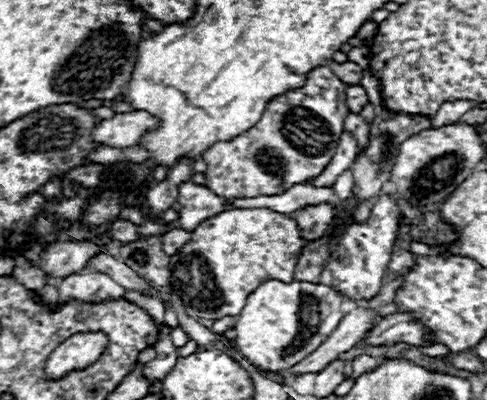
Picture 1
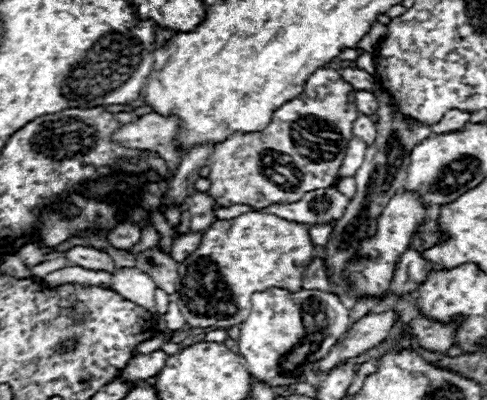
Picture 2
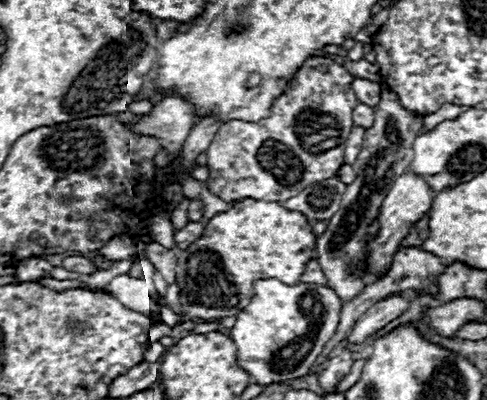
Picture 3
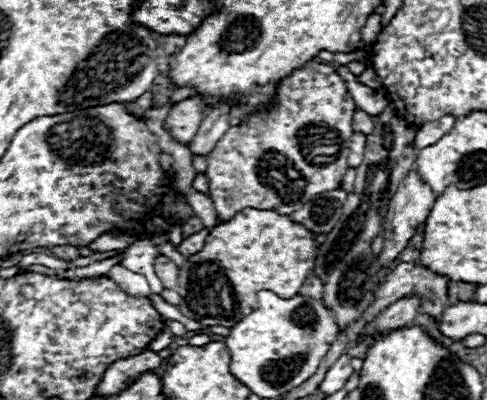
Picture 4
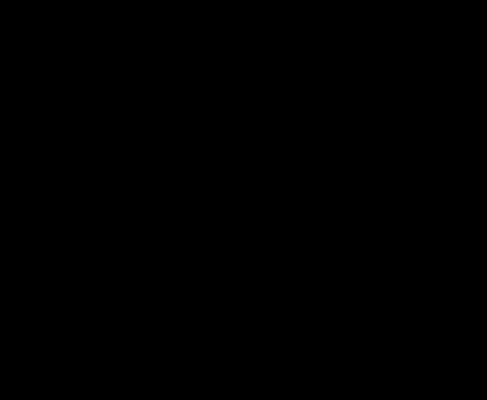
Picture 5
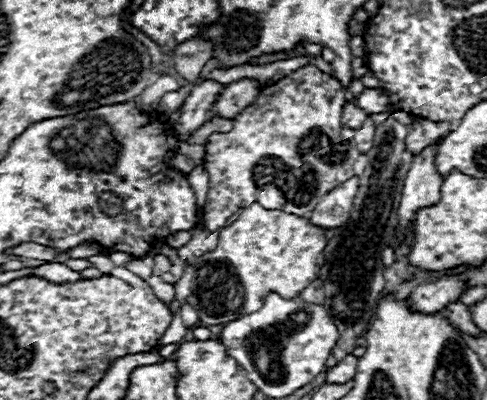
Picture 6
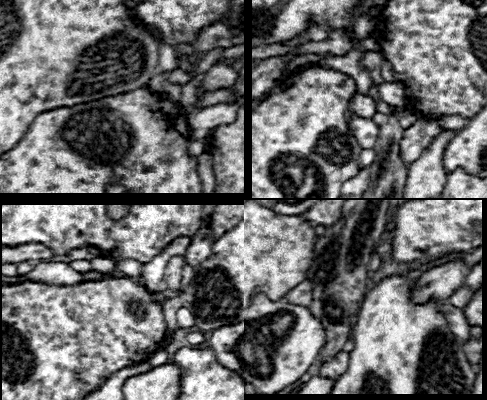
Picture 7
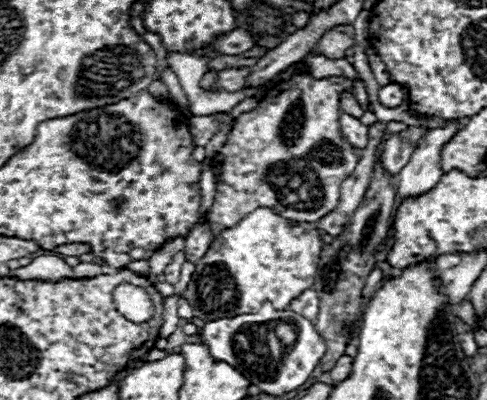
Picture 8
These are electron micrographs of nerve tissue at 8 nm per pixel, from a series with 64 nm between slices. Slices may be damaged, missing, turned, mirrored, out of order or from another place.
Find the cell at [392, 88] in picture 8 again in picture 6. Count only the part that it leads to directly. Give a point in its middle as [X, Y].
[374, 101]

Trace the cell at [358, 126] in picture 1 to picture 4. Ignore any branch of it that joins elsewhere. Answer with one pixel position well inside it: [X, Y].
[362, 123]

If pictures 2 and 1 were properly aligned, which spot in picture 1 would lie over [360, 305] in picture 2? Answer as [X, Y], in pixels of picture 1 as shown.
[352, 299]

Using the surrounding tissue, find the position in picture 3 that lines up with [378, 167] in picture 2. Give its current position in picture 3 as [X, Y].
[378, 157]

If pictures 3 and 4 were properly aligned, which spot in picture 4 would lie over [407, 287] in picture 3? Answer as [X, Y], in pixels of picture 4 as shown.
[407, 297]

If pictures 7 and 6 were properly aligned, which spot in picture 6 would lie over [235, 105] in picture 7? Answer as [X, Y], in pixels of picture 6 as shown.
[229, 115]

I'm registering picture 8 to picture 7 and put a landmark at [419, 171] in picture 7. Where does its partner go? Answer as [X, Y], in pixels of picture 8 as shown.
[411, 174]

